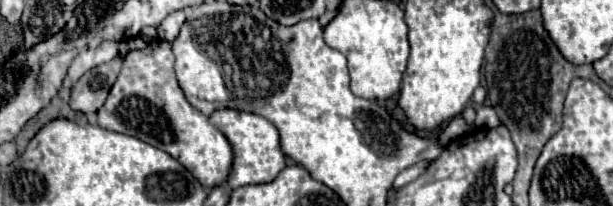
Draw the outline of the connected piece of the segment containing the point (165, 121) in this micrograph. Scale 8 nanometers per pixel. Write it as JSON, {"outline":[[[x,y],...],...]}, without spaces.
{"outline":[[[152,41],[148,47],[130,51],[124,57],[124,67],[112,85],[106,103],[98,109],[98,125],[138,137],[140,141],[170,153],[208,189],[222,185],[228,179],[232,147],[208,117],[186,101],[174,75],[174,55],[168,41]]]}

